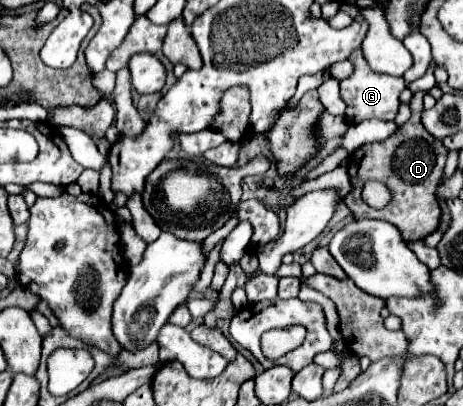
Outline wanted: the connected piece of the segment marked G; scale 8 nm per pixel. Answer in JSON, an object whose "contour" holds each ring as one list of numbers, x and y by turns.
{"contour":[[357,49,349,59,355,65,355,73,341,81,341,97,347,105,345,117,351,123,361,123,371,117,377,117,383,121,393,121,397,115,397,107,399,107,399,93,405,89,403,77,393,77,393,75,369,71,369,67,365,67,365,59,361,55,361,49]]}

